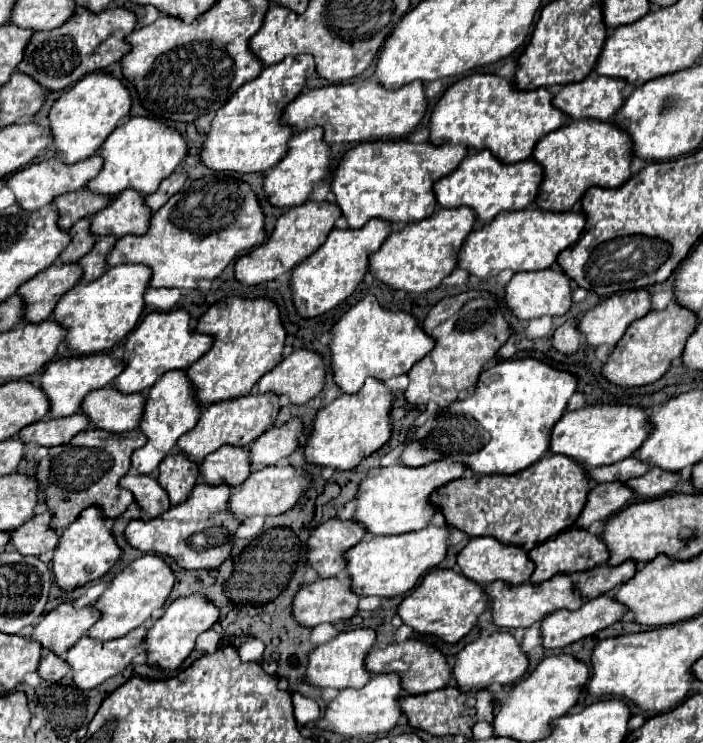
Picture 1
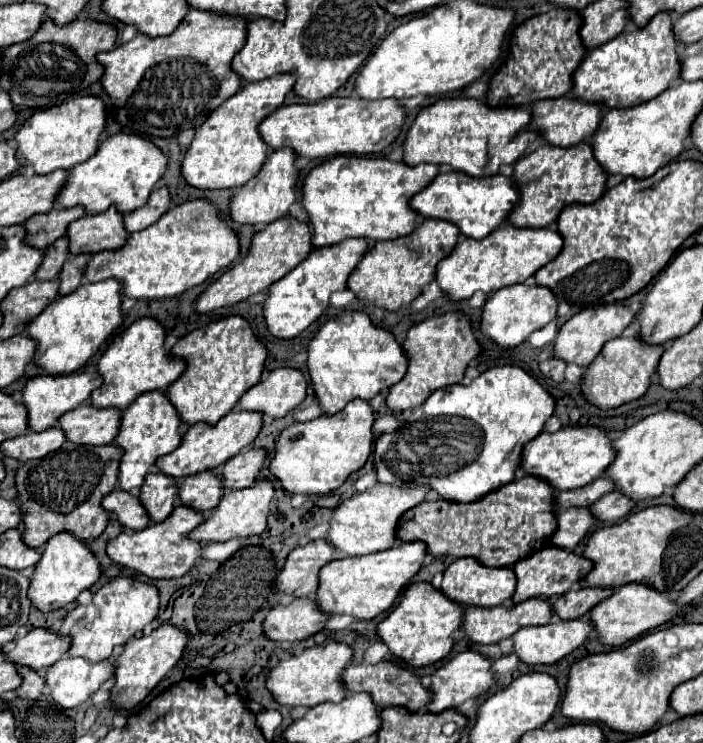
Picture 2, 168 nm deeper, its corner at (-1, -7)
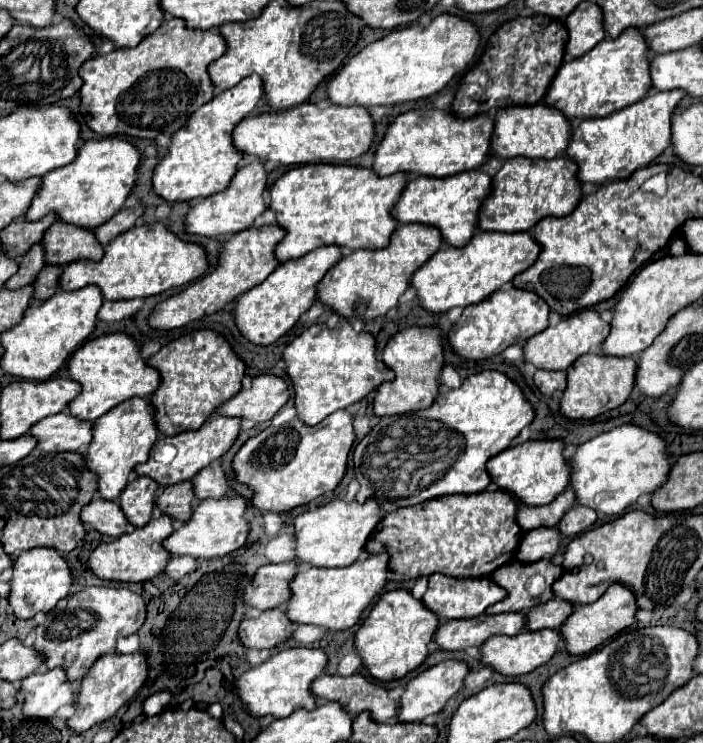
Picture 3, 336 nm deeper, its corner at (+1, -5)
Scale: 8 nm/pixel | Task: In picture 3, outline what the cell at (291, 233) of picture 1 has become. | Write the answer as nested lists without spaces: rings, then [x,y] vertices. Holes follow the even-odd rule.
[[[281,225],[249,227],[249,229],[233,235],[229,241],[225,241],[225,249],[221,253],[217,269],[213,269],[203,279],[191,283],[185,291],[169,297],[161,305],[157,305],[149,317],[151,327],[155,327],[155,329],[183,327],[189,321],[195,321],[205,315],[221,311],[227,303],[231,303],[233,299],[237,299],[251,287],[263,283],[279,267],[279,261],[275,257],[275,247],[281,243],[283,237],[285,237],[285,229],[281,229]]]

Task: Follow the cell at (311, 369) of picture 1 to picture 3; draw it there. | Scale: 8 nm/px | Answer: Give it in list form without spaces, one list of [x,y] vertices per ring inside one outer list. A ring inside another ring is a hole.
[[[257,375],[249,389],[241,389],[223,403],[217,413],[225,417],[253,419],[257,423],[273,419],[273,415],[291,399],[289,385],[279,375]]]

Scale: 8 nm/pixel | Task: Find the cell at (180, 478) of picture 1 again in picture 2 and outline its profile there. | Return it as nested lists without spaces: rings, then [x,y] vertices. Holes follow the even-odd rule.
[[[151,471],[145,477],[143,487],[139,491],[139,501],[145,507],[145,511],[153,523],[167,519],[167,515],[173,511],[175,499],[177,499],[175,479],[163,475],[159,471]]]

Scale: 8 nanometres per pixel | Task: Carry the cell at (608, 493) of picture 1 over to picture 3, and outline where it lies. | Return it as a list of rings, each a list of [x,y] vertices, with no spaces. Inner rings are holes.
[[[557,525],[527,531],[527,535],[523,537],[519,545],[517,559],[523,563],[529,563],[529,561],[537,561],[543,557],[553,557],[561,545],[561,539],[563,539],[563,533],[559,533]]]

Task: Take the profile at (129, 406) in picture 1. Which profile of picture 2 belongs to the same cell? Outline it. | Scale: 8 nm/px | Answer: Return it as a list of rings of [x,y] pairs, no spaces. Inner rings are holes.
[[[83,403],[59,417],[57,427],[65,433],[65,439],[75,445],[109,445],[115,439],[115,427],[119,427],[119,409],[95,409]]]

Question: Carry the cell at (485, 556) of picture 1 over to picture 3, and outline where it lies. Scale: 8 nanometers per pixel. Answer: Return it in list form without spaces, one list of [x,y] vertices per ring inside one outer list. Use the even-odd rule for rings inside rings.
[[[435,573],[429,577],[427,593],[423,595],[423,603],[435,611],[441,619],[469,619],[481,615],[487,607],[501,601],[505,597],[505,589],[499,587],[489,577],[449,577],[443,573]]]

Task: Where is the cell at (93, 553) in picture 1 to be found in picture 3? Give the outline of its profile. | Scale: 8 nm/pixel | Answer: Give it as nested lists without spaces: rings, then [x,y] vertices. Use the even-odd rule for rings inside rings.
[[[45,547],[29,549],[15,559],[9,603],[19,619],[31,619],[39,611],[51,611],[61,599],[69,595],[71,585],[73,585],[73,571],[65,561],[65,557],[57,553],[57,549],[45,549]]]

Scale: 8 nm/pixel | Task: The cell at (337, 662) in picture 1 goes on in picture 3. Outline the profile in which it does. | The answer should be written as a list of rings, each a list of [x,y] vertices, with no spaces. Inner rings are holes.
[[[293,647],[279,651],[275,657],[267,659],[265,663],[249,669],[237,681],[239,697],[255,717],[273,715],[277,719],[291,715],[295,709],[315,709],[317,697],[311,691],[311,683],[319,677],[327,667],[327,655],[323,649],[311,647]]]

